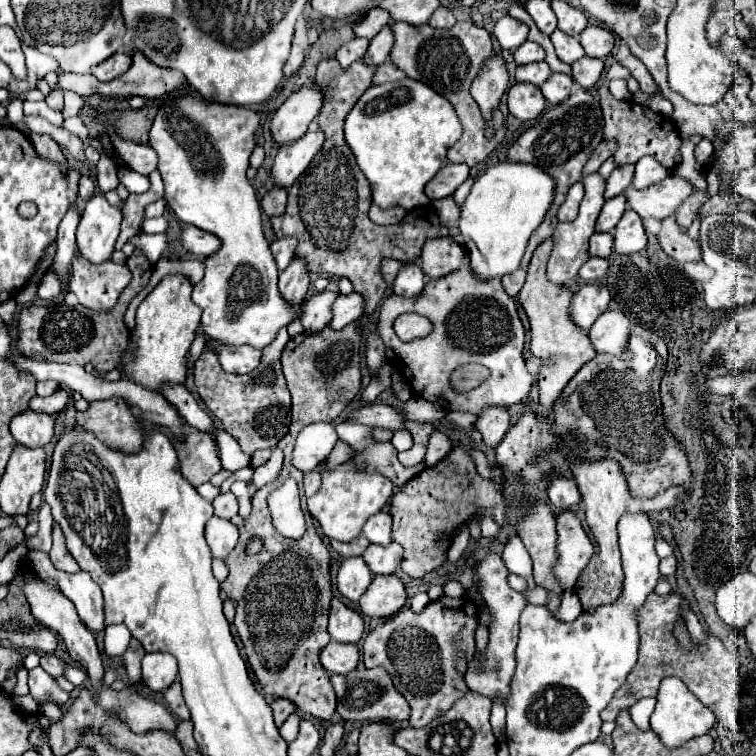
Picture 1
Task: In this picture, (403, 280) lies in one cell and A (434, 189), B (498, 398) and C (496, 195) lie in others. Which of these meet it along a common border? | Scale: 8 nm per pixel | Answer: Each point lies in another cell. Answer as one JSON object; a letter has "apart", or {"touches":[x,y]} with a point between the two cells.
{"A":"apart","B":{"touches":[414,296]},"C":"apart"}

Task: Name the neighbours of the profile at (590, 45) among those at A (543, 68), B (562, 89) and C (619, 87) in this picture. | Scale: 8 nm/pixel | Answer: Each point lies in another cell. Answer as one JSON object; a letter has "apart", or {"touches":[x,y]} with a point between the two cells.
{"A":"apart","B":"apart","C":"apart"}

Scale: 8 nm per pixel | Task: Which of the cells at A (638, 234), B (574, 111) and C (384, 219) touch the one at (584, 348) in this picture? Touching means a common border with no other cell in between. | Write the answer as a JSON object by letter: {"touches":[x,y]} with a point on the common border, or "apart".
{"A":"apart","B":{"touches":[529,263]},"C":"apart"}

